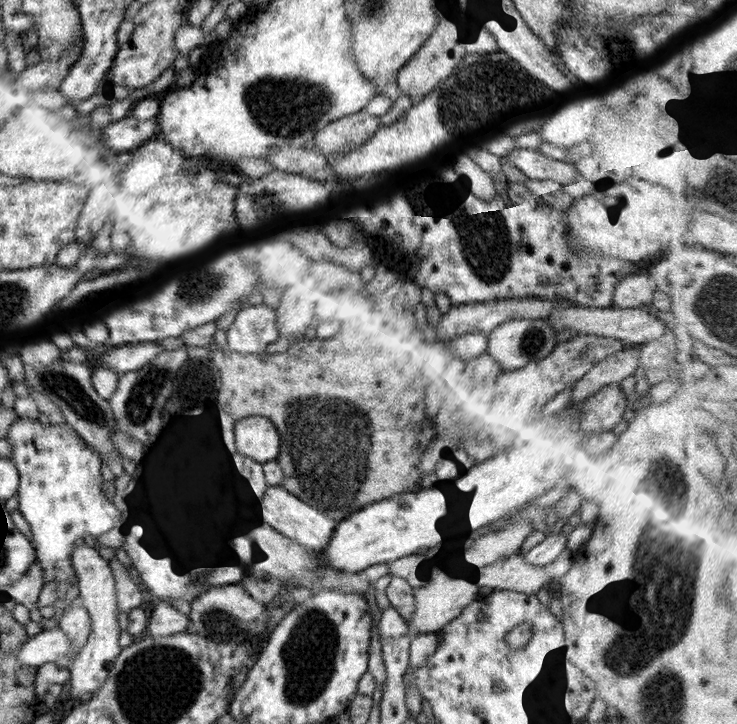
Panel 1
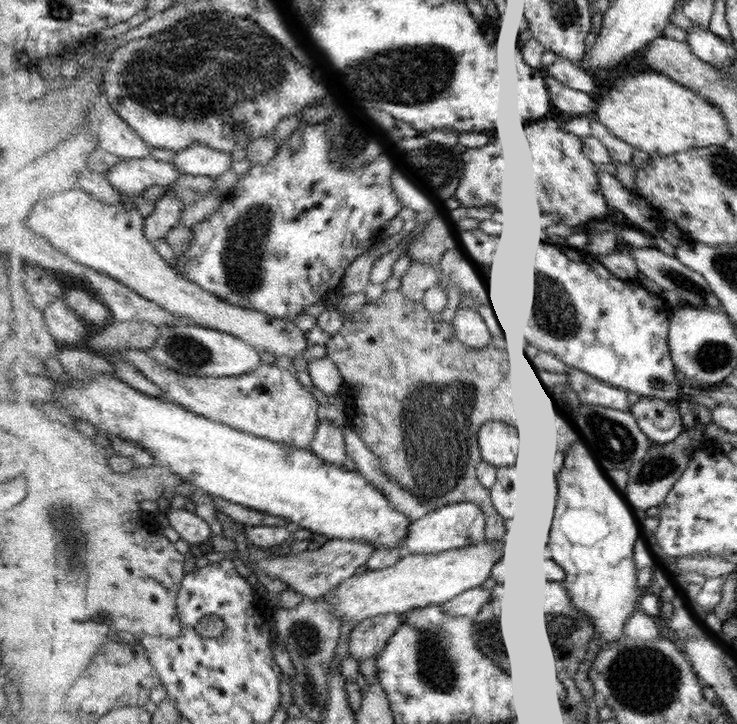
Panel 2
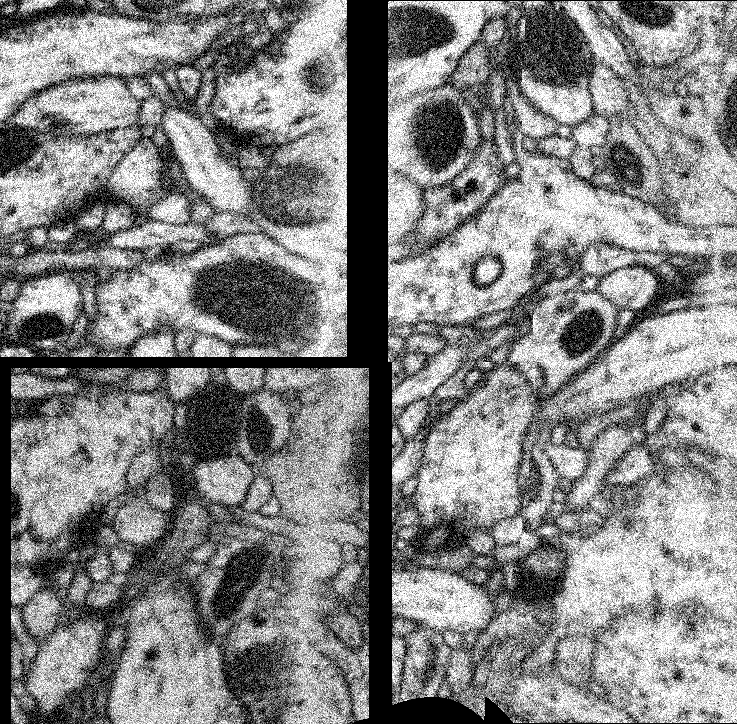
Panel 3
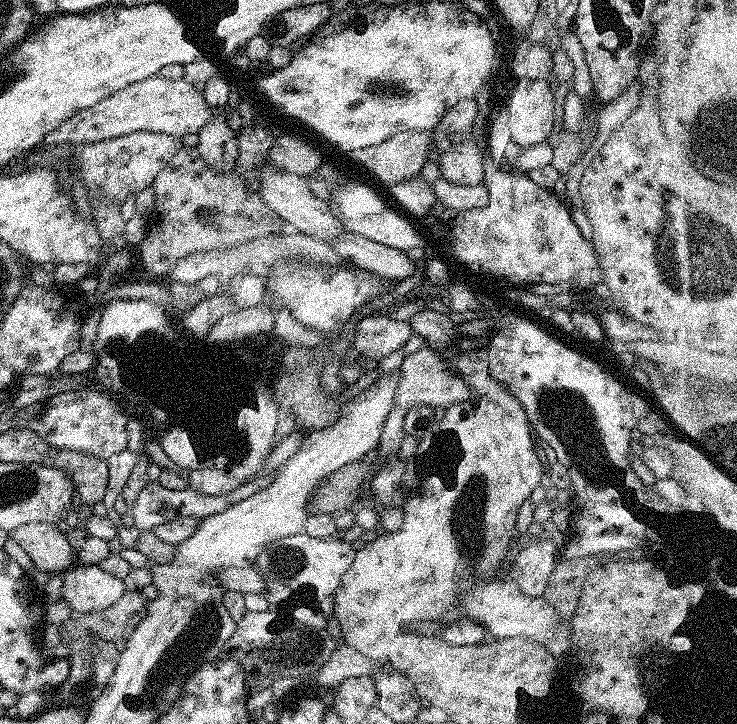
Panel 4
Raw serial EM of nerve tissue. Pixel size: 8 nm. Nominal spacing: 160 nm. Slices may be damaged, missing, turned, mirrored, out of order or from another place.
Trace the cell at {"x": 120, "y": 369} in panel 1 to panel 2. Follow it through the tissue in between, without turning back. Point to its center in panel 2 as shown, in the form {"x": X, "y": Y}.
{"x": 590, "y": 391}

